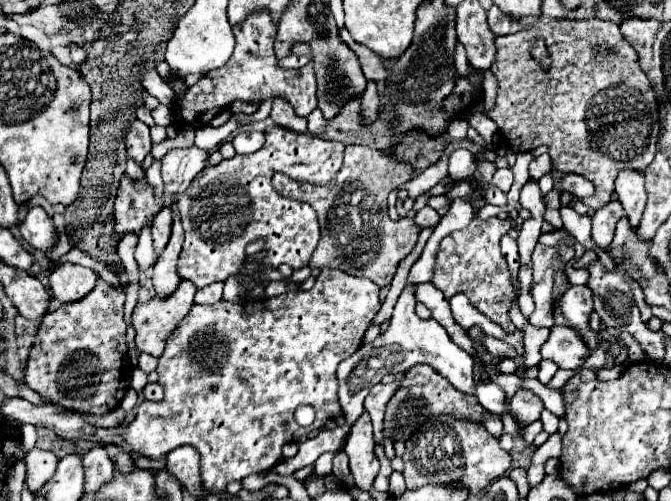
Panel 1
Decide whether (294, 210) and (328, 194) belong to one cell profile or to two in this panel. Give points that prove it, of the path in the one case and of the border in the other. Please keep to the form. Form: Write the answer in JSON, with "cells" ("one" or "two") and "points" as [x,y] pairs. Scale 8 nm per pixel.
{"cells":"two","points":[[319,243],[321,234],[315,209],[304,201],[283,197],[273,187],[272,178],[274,177]]}

